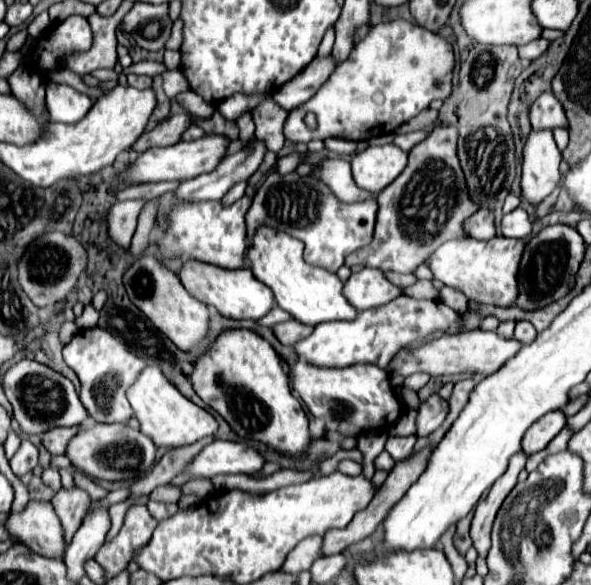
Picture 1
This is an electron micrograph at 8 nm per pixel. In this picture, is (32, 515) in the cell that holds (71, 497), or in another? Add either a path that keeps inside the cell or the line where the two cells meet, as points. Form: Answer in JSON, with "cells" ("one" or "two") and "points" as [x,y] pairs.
{"cells":"two","points":[[51,502],[53,508],[55,509],[55,512],[57,513],[57,516],[61,519],[61,524],[65,531],[65,540],[67,541],[68,545]]}

